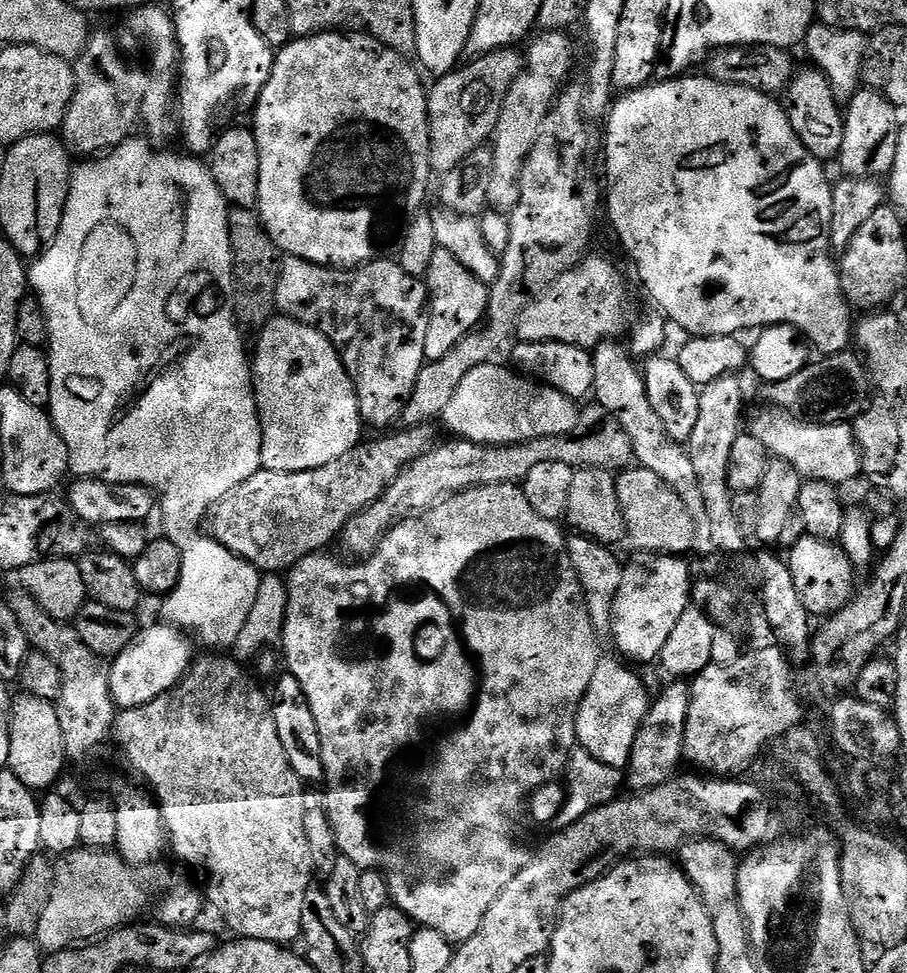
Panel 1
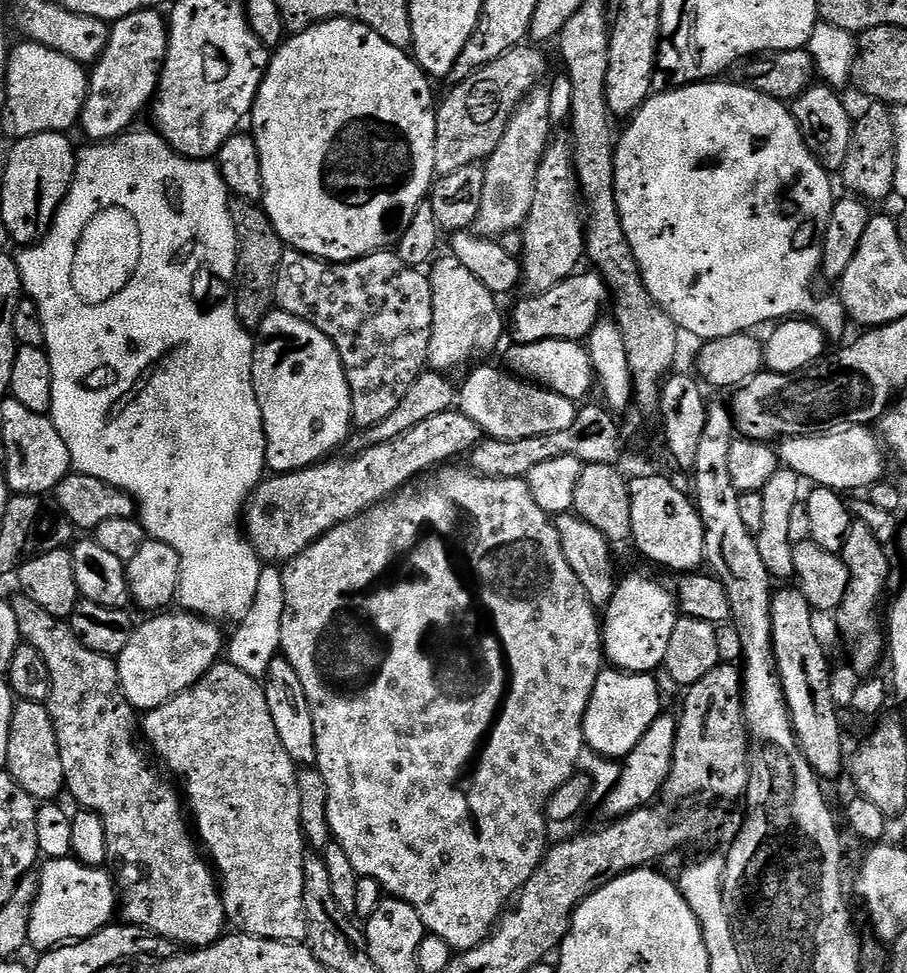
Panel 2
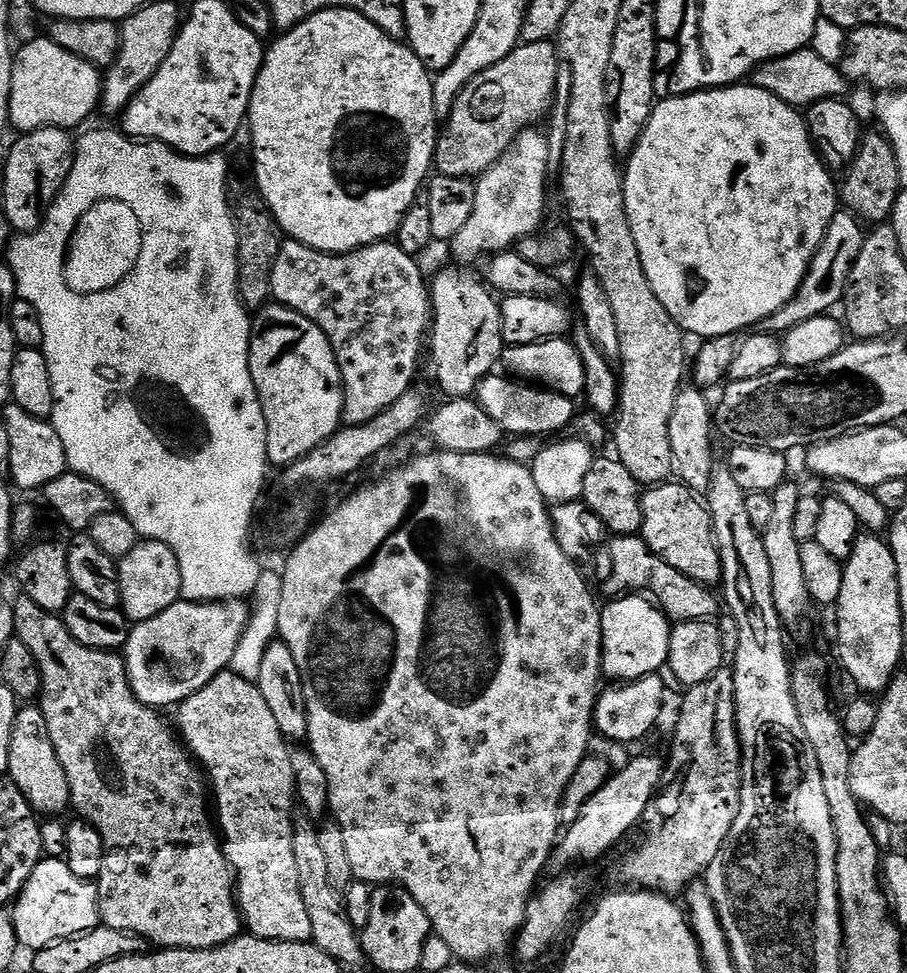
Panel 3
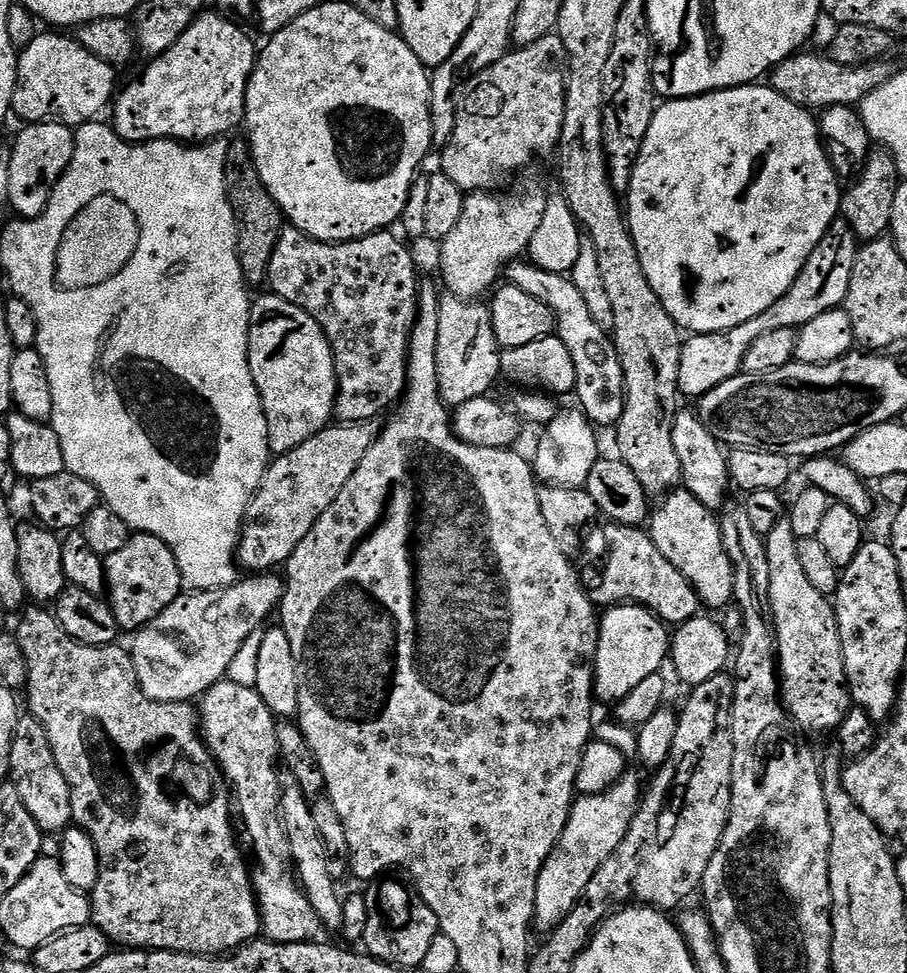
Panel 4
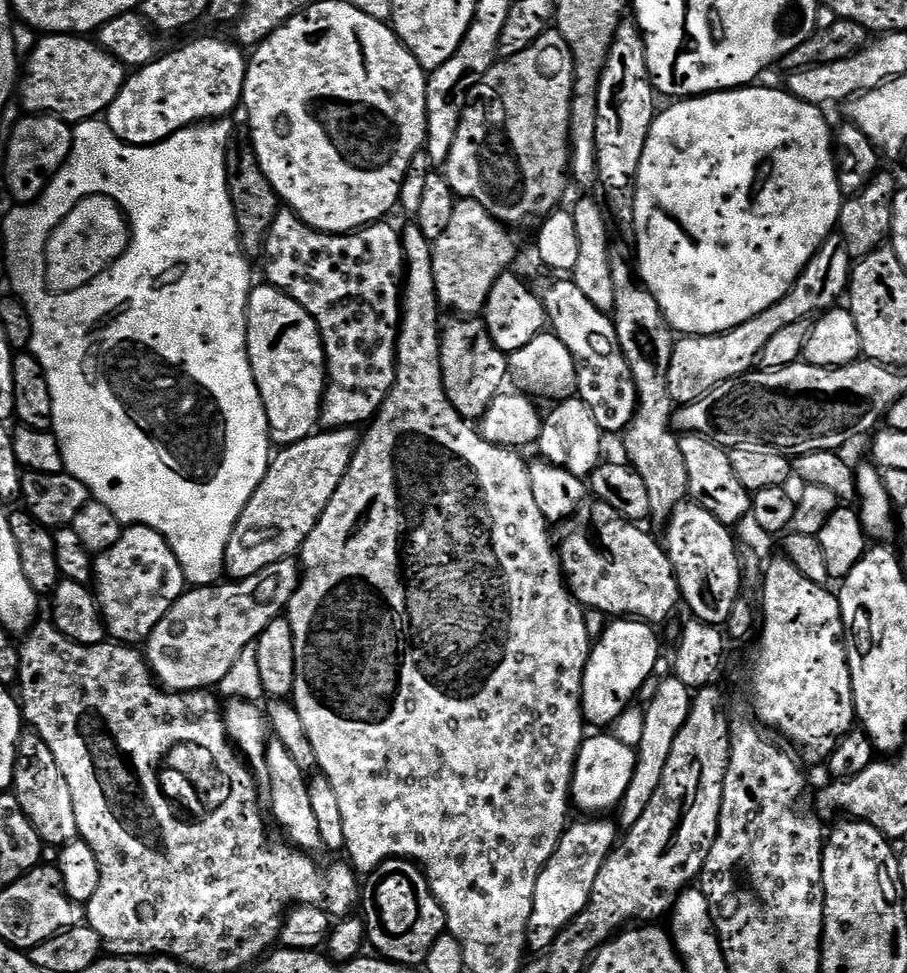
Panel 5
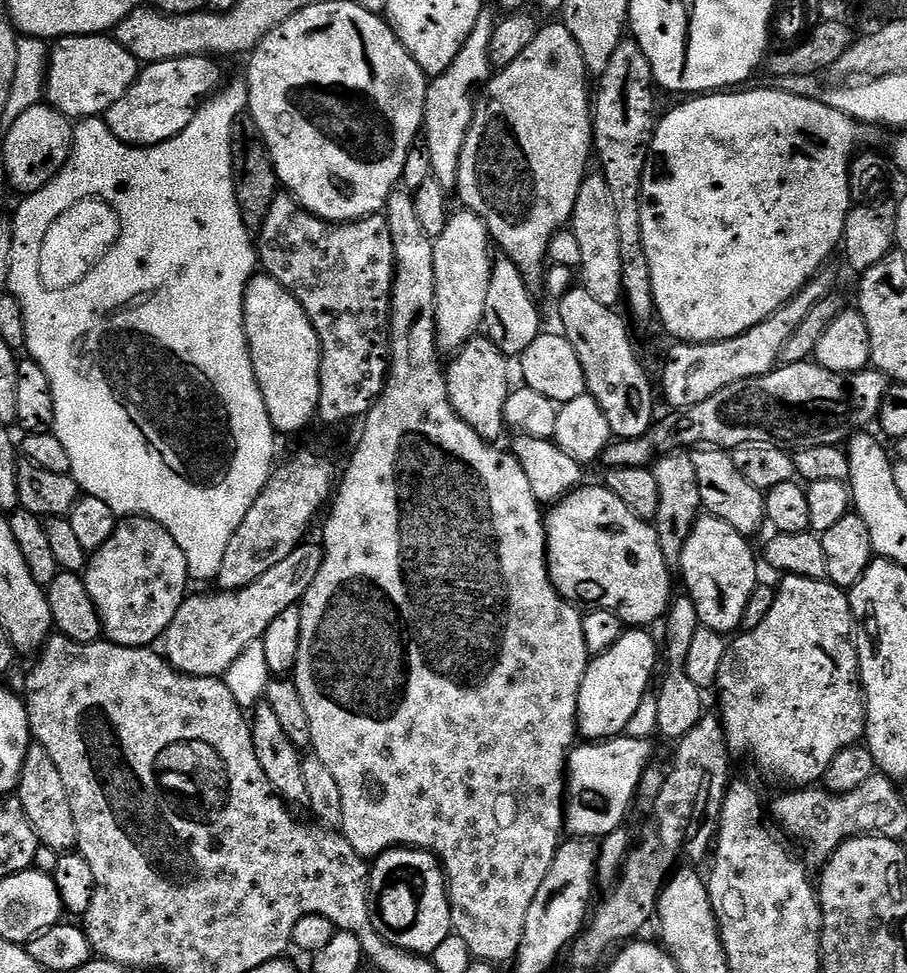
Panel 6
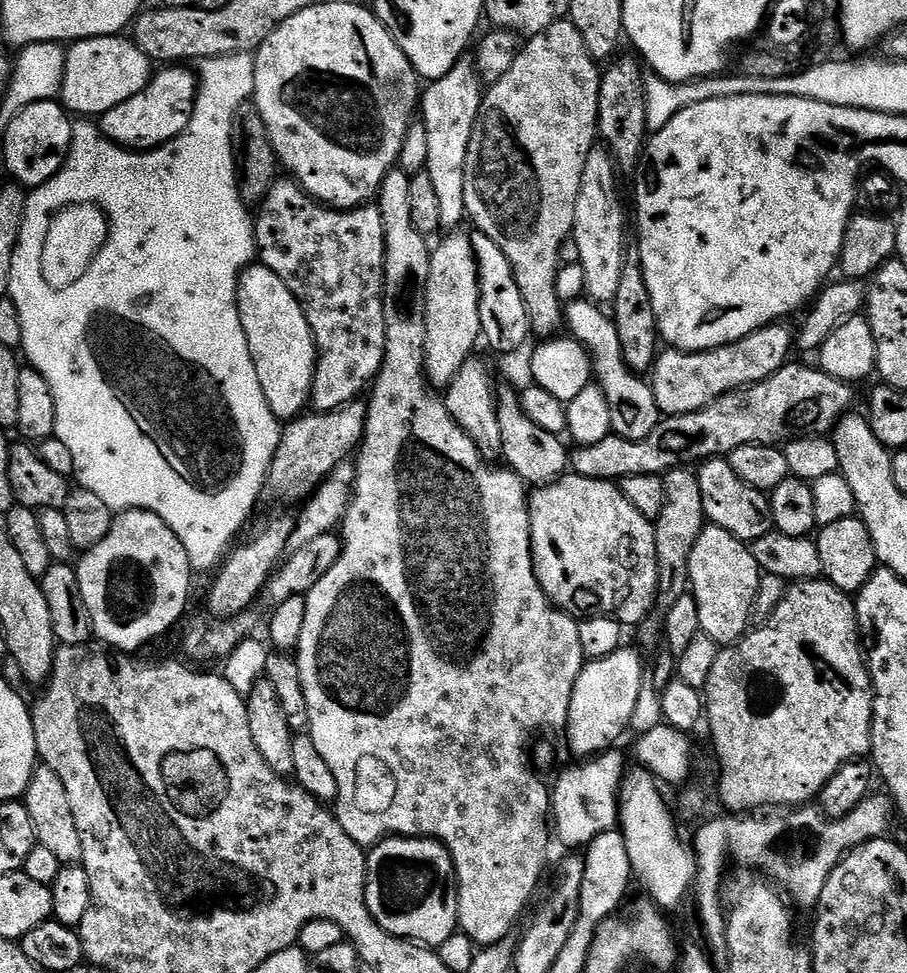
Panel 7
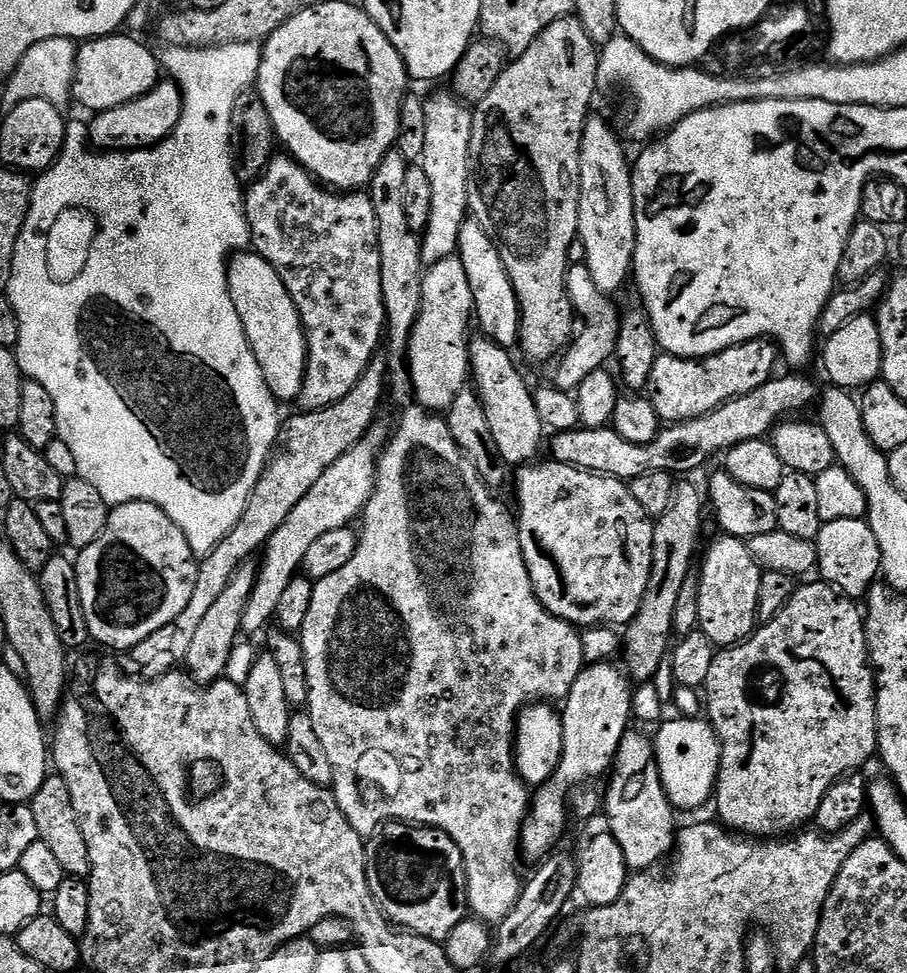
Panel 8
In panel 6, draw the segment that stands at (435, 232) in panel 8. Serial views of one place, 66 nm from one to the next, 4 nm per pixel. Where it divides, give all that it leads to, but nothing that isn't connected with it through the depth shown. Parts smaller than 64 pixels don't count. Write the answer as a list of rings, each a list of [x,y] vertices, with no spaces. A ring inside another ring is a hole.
[[[485,10],[480,13],[478,22],[474,22],[474,30],[470,30],[466,42],[462,42],[462,50],[458,50],[458,58],[454,58],[451,66],[428,85],[422,142],[430,150],[431,179],[437,180],[445,190],[456,187],[462,146],[466,142],[466,134],[472,128],[474,97],[481,86],[487,85],[494,72],[492,56],[488,50],[497,17],[491,16],[490,12]],[[476,87],[478,87],[477,92]],[[472,95],[474,95],[473,100]]]

